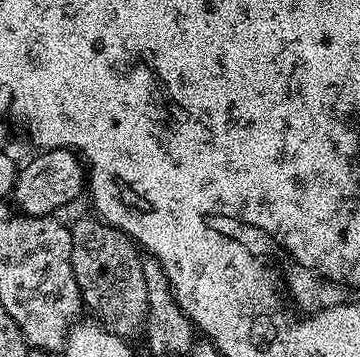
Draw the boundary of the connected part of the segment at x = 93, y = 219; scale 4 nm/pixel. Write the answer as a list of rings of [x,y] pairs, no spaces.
[[[89,216],[80,218],[70,229],[72,271],[76,275],[78,290],[82,292],[83,306],[89,312],[91,309],[94,312],[92,314],[93,320],[104,326],[112,335],[123,339],[141,338],[148,319],[148,294],[142,270],[143,254],[140,252],[139,246],[135,245],[126,233],[121,233],[116,227],[99,221],[97,216]]]

